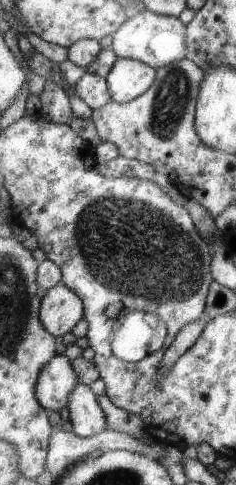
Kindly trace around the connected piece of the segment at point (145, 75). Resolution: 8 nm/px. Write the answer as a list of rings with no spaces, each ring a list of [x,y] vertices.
[[[119,57],[107,77],[113,101],[128,103],[154,85],[158,69],[135,59]]]

